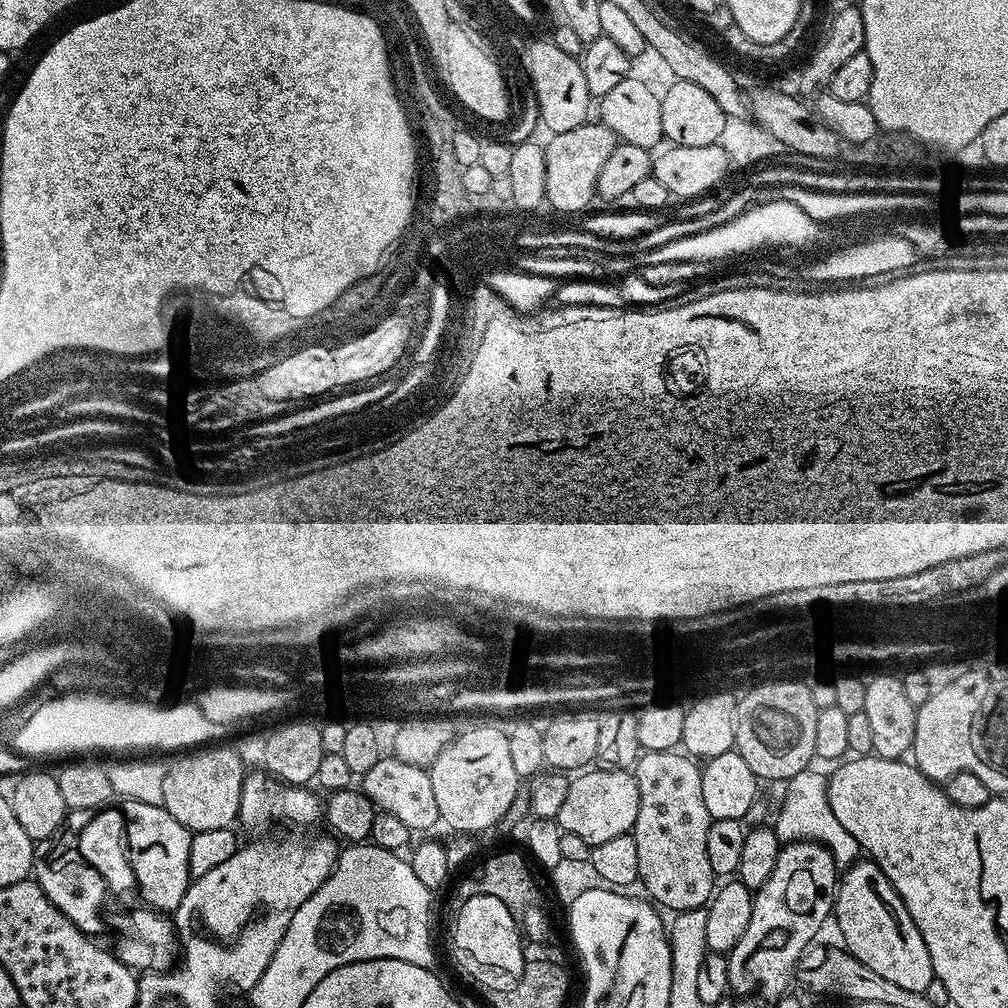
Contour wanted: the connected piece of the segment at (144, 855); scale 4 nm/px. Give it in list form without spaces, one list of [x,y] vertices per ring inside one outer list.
[[[129,799],[123,805],[122,811],[126,825],[128,857],[132,863],[132,872],[136,875],[135,887],[140,888],[141,898],[148,903],[145,905],[164,914],[175,913],[190,883],[188,871],[192,832],[161,805]]]

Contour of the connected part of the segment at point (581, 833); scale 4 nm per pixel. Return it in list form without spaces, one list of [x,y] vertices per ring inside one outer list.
[[[584,770],[577,780],[573,779],[566,790],[566,798],[562,802],[562,810],[558,810],[555,821],[561,832],[578,834],[578,838],[586,838],[590,846],[606,842],[609,838],[629,835],[638,818],[638,782],[635,775],[628,770]]]

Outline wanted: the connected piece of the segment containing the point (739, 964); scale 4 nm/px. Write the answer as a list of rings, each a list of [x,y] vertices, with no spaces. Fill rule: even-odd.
[[[796,840],[781,847],[770,878],[755,889],[746,934],[727,953],[728,987],[737,992],[737,997],[748,998],[763,988],[793,983],[798,958],[833,915],[837,887],[838,865],[825,844],[819,840]]]

